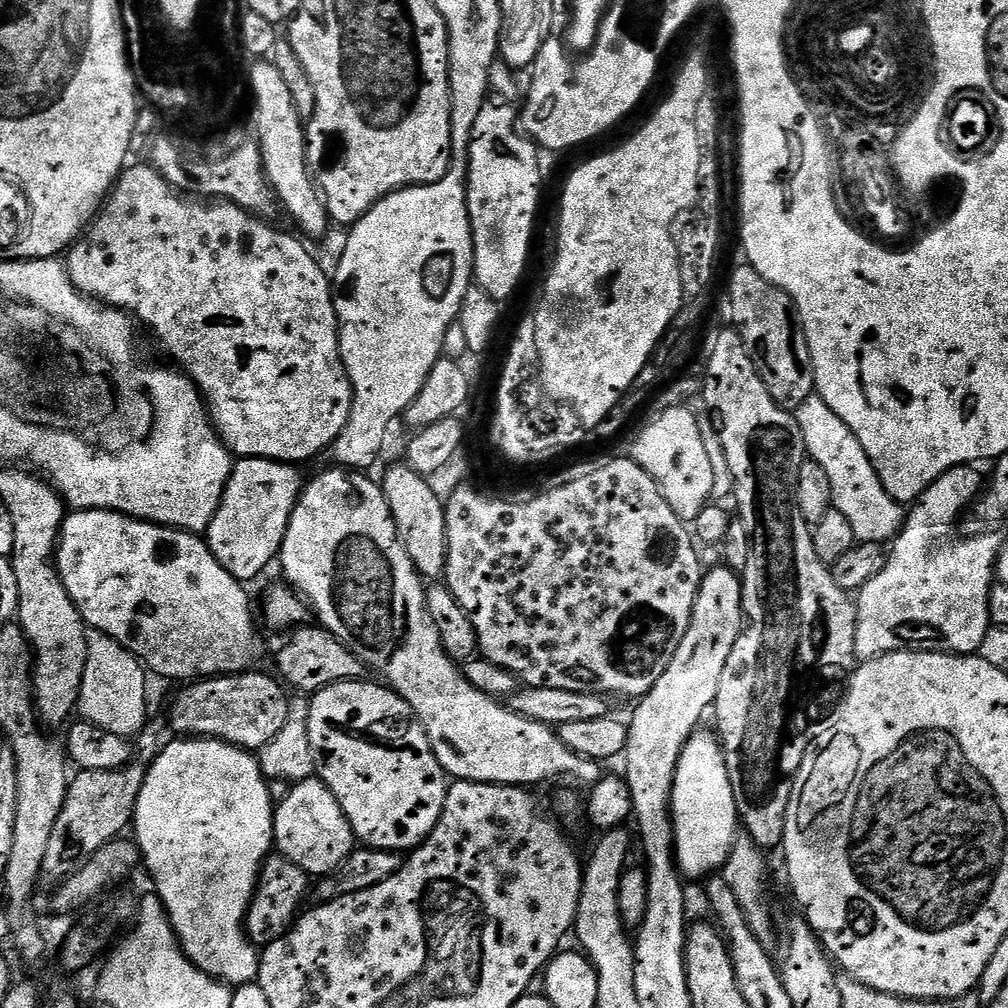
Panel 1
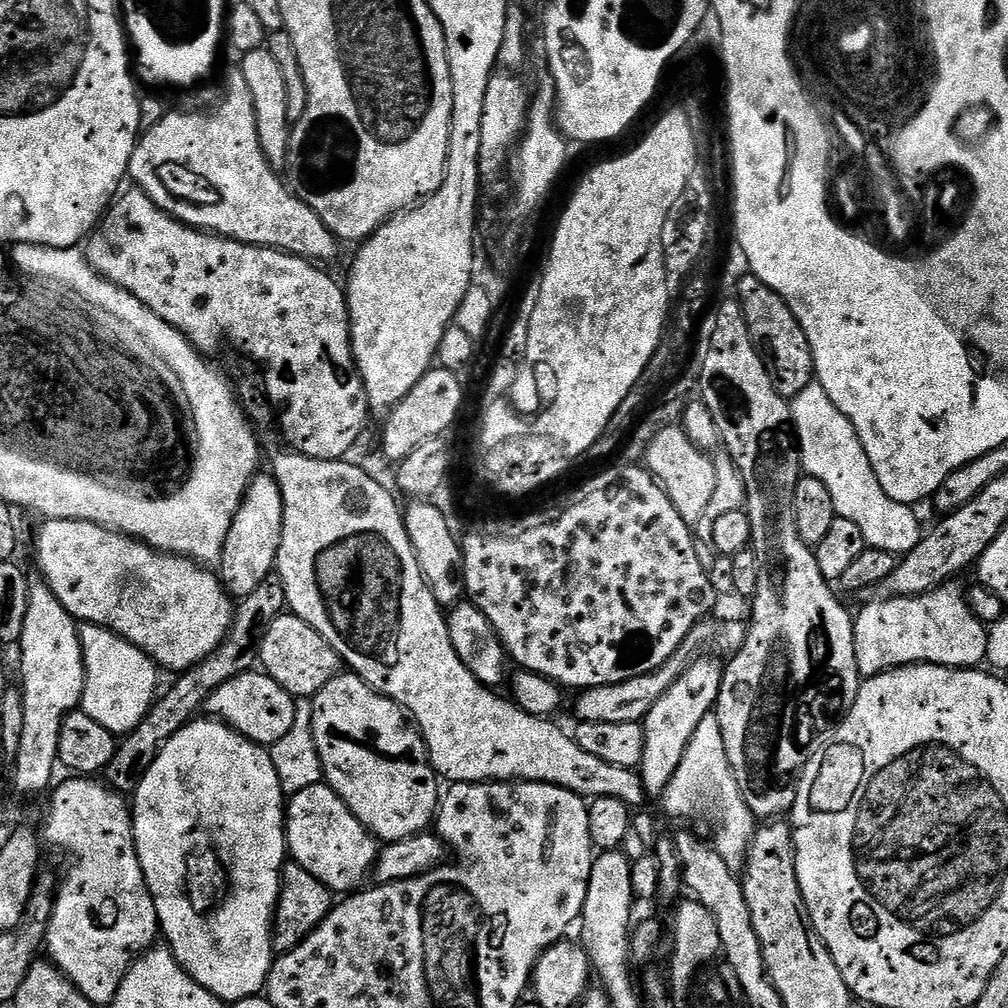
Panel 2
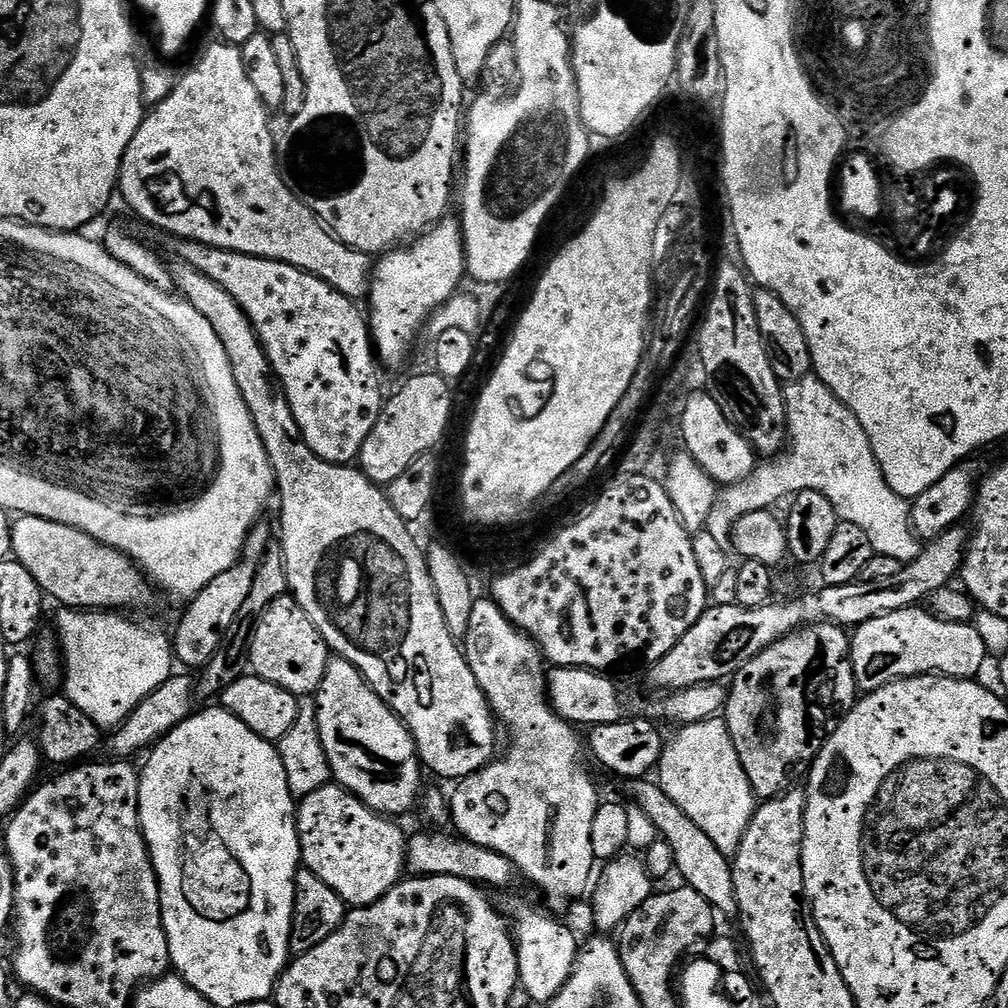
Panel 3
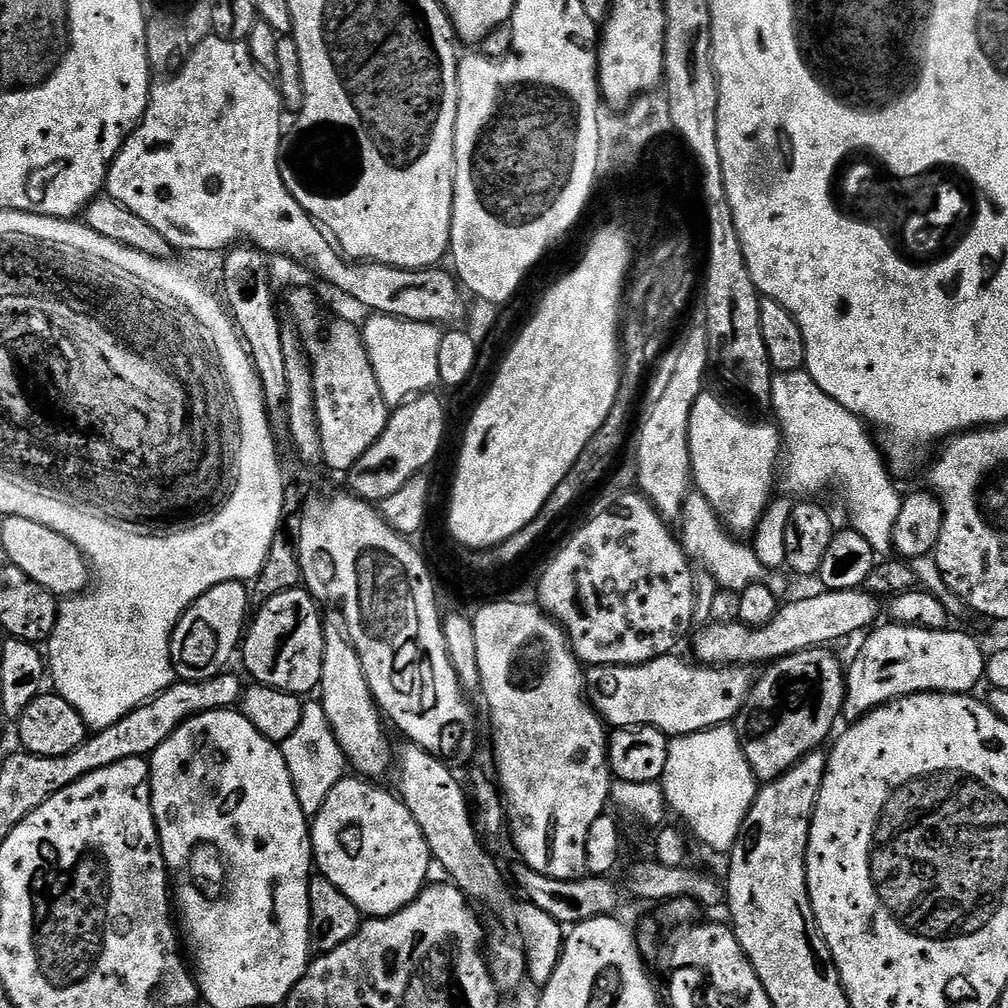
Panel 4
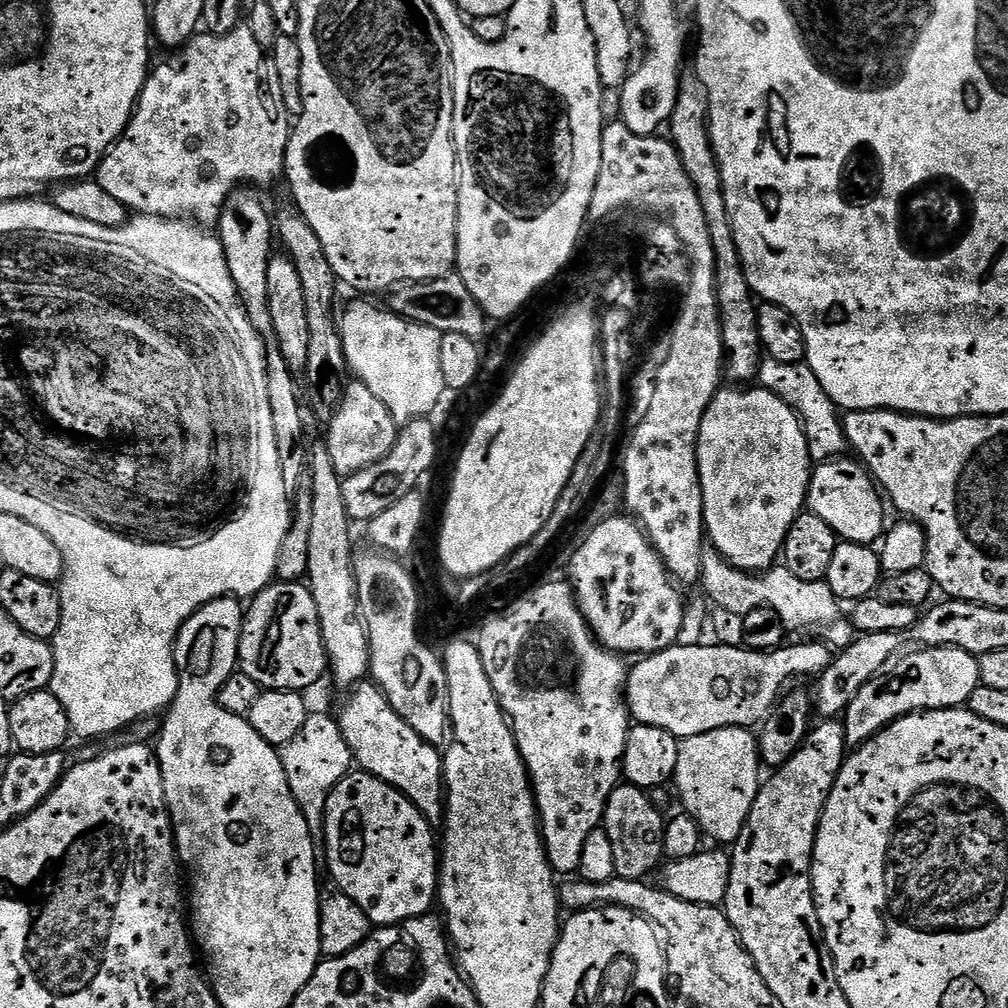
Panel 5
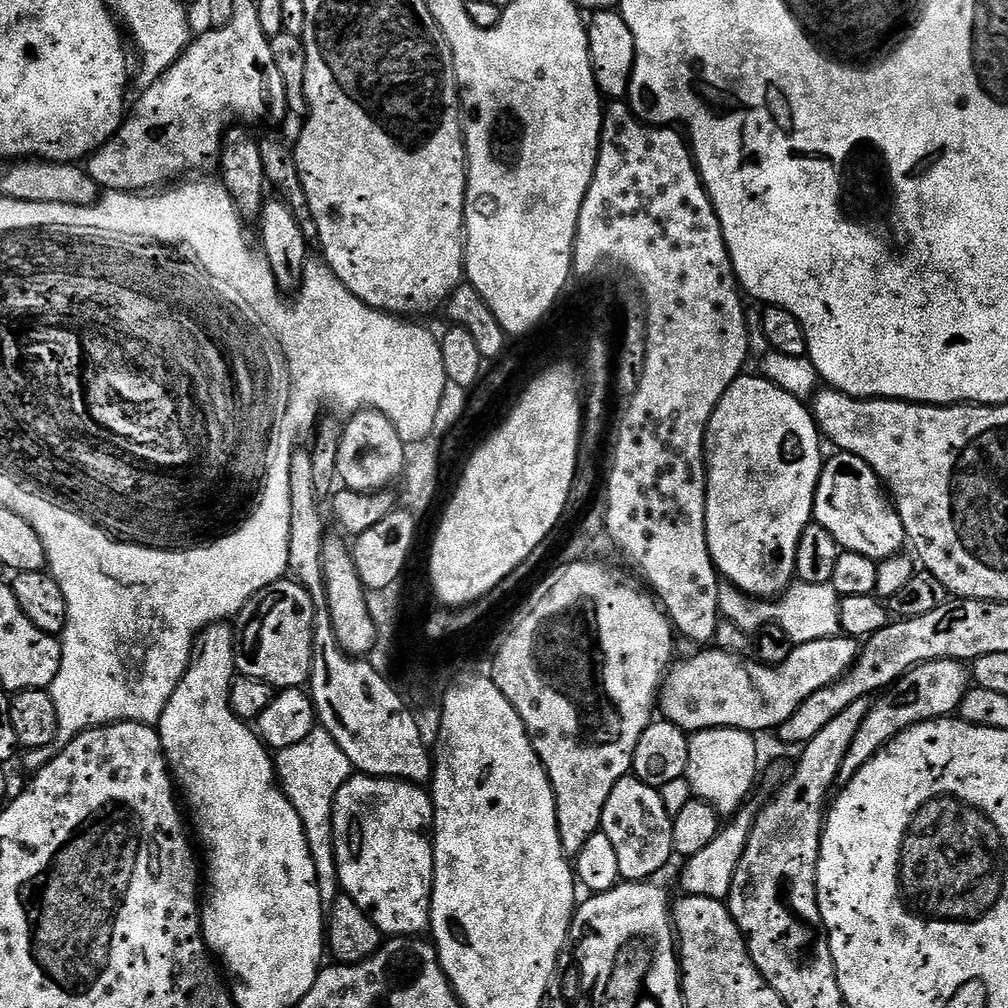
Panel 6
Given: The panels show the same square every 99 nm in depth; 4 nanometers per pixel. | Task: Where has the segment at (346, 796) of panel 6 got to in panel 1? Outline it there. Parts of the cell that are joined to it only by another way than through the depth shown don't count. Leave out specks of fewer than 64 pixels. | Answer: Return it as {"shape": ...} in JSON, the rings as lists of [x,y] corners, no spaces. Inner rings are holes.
{"shape":[[[319,778],[291,785],[284,800],[275,805],[272,821],[272,838],[279,855],[302,866],[312,878],[331,876],[353,852],[358,840],[338,798]]]}

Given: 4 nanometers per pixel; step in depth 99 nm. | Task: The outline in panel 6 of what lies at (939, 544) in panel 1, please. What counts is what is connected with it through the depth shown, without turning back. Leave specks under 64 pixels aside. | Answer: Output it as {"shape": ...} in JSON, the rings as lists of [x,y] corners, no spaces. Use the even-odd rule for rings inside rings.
{"shape":[[[931,660],[904,673],[873,703],[870,714],[862,718],[862,726],[858,726],[858,734],[854,734],[854,742],[850,742],[850,750],[846,750],[846,758],[842,758],[839,783],[848,784],[850,778],[854,778],[854,774],[858,774],[858,770],[862,770],[862,766],[866,766],[866,762],[870,762],[870,758],[874,758],[876,752],[910,726],[927,720],[943,720],[951,717],[959,709],[969,687],[969,669],[959,660]]]}

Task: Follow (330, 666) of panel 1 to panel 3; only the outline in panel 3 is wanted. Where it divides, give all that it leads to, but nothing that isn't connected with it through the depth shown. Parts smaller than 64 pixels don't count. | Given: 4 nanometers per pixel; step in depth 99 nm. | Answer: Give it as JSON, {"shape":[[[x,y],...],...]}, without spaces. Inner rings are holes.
{"shape":[[[291,594],[278,597],[261,616],[249,648],[248,663],[255,675],[274,682],[299,698],[310,696],[320,689],[328,669],[330,649],[322,634],[310,622],[306,610],[296,604]]]}

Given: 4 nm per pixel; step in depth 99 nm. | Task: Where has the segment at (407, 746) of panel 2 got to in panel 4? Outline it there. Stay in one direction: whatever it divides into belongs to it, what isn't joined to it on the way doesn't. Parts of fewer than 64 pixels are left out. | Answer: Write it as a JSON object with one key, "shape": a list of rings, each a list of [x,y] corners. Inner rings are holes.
{"shape":[[[328,626],[324,629],[324,661],[318,692],[322,697],[326,718],[330,718],[334,738],[338,738],[338,746],[342,746],[349,765],[357,768],[360,771],[357,773],[364,778],[380,778],[376,776],[384,776],[387,772],[389,775],[394,764],[394,744],[392,748],[384,733],[385,721],[366,682],[360,656],[348,641],[343,627]]]}

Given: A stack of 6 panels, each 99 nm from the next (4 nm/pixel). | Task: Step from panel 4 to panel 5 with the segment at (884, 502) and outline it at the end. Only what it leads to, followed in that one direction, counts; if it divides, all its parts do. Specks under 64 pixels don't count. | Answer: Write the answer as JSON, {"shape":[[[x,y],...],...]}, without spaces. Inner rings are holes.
{"shape":[[[765,359],[758,373],[758,384],[759,387],[770,390],[778,398],[782,398],[786,406],[795,410],[800,423],[804,425],[804,433],[808,439],[808,449],[813,461],[823,462],[829,458],[839,457],[843,453],[840,451],[849,447],[848,439],[844,437],[841,413],[836,403],[830,398],[830,394],[822,390],[822,382],[818,382],[814,370],[810,370],[807,362],[791,364]]]}

